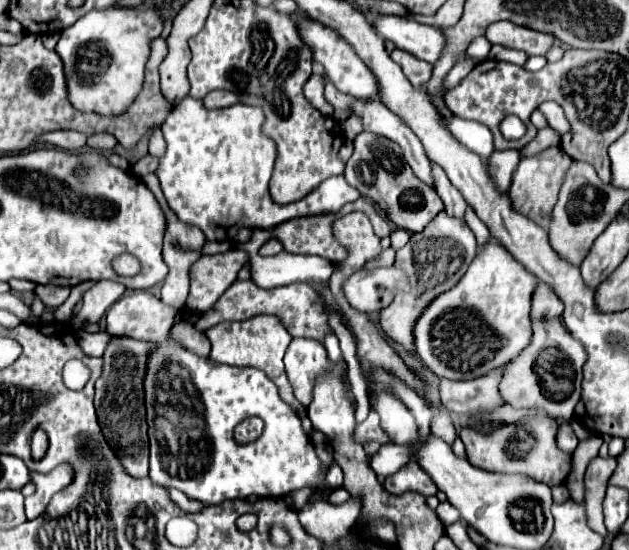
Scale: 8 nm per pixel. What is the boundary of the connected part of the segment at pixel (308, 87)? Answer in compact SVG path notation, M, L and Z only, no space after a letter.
M317 73L317 75L311 75L309 77L309 81L303 87L303 93L305 93L305 99L315 109L319 109L323 115L333 117L333 109L331 109L331 105L327 105L325 97L323 97L323 87L325 87L325 77L321 73Z

